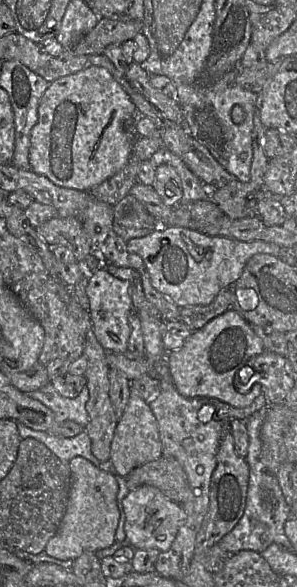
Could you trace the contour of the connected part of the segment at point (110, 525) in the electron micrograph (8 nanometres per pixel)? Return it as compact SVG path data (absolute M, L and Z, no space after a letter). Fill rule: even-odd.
M84 457L69 461L71 489L65 515L57 533L48 541L45 553L55 559L75 560L85 552L97 552L115 542L120 512L117 505L119 485L115 474L106 467L95 466Z

